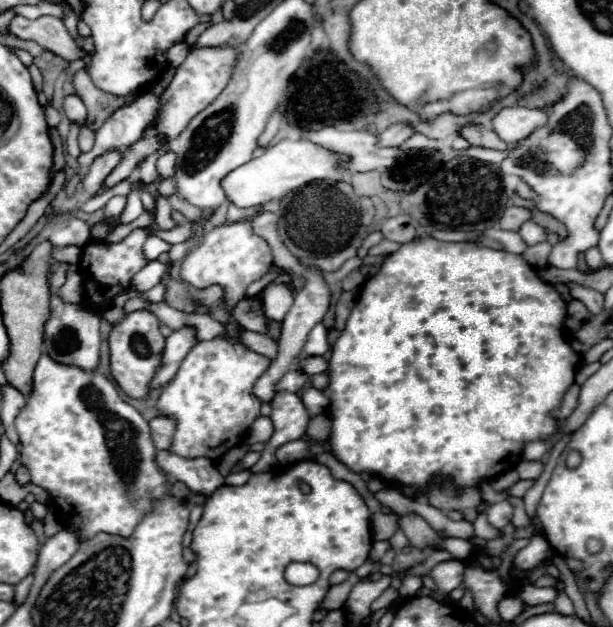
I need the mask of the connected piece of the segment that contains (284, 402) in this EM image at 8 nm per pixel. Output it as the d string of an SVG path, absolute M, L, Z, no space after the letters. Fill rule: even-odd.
M280 390L272 400L270 420L274 424L274 436L268 440L268 444L262 452L262 458L252 466L252 472L272 468L272 464L276 464L276 458L274 458L276 448L282 446L284 442L302 438L306 434L310 416L308 416L306 406L298 394Z

